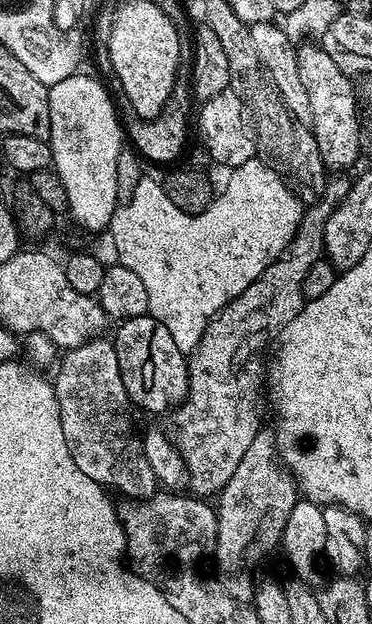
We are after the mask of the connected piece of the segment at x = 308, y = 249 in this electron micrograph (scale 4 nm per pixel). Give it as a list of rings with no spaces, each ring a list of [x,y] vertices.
[[[335,173],[326,180],[321,194],[315,202],[303,212],[303,219],[289,245],[275,260],[245,289],[245,293],[238,295],[233,301],[226,303],[209,321],[201,341],[190,352],[187,360],[187,395],[182,403],[170,412],[171,420],[165,424],[165,430],[171,437],[171,444],[181,453],[187,470],[186,486],[196,496],[215,497],[223,490],[223,486],[243,467],[243,458],[253,445],[253,437],[261,430],[259,423],[259,394],[265,391],[265,359],[263,350],[274,344],[283,328],[297,317],[305,302],[303,297],[303,282],[305,273],[318,259],[324,258],[323,230],[325,221],[333,213],[333,209],[349,193],[352,180],[346,174]]]

